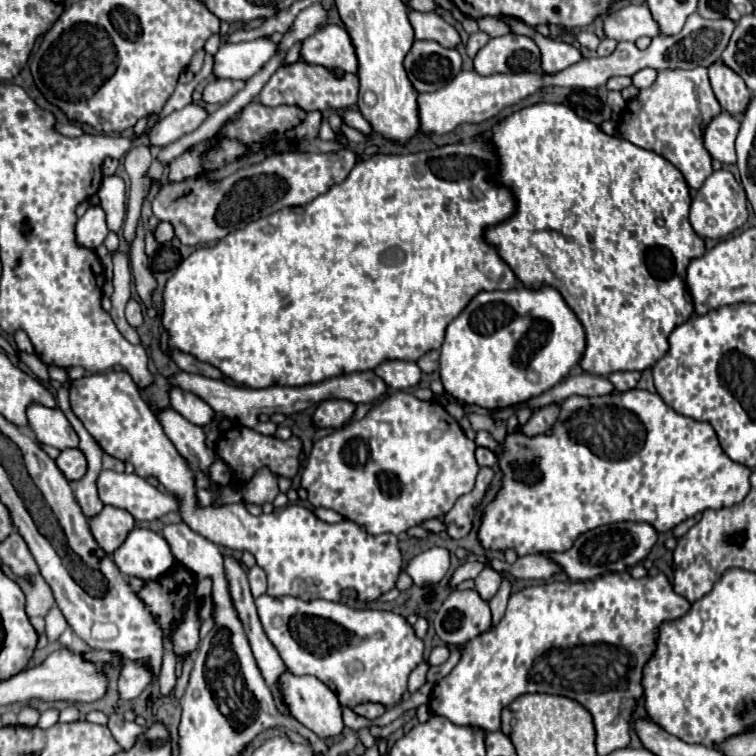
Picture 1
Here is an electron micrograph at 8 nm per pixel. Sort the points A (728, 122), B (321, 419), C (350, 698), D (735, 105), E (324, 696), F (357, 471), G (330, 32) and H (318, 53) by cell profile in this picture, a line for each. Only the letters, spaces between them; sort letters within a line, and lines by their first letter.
A
B
C
D
E
F
G H

